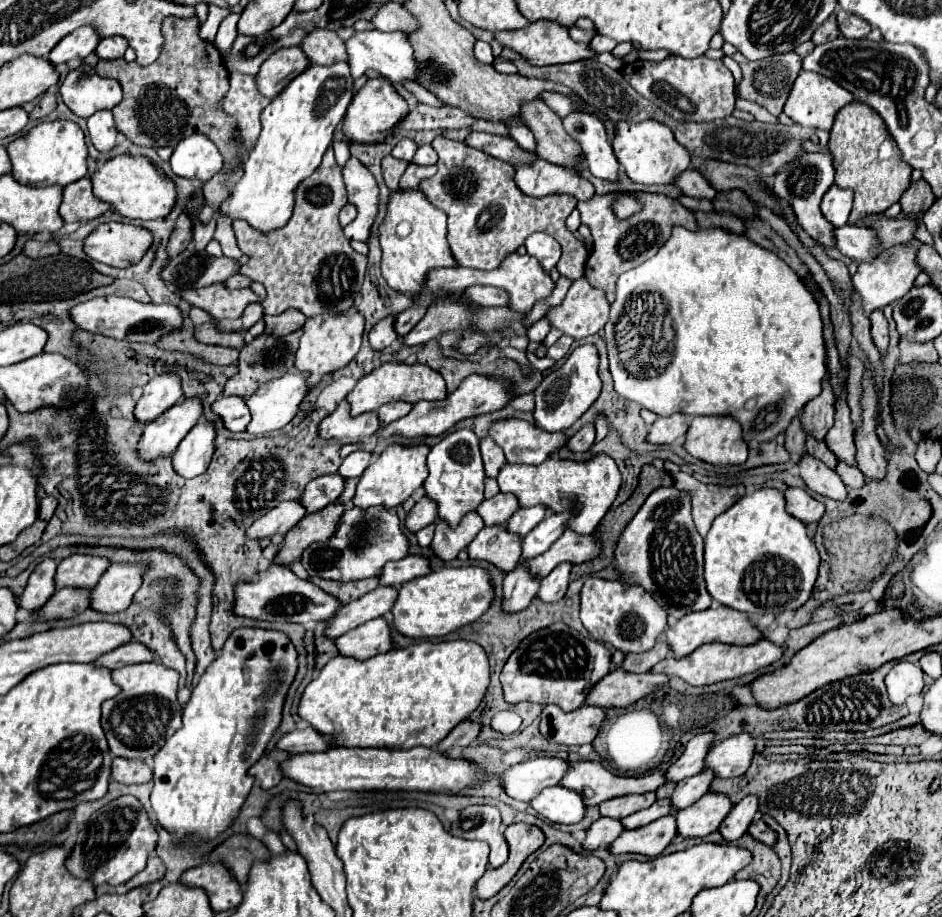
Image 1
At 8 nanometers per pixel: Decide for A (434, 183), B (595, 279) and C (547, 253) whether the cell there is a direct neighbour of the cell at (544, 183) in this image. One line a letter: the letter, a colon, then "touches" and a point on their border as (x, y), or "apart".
A: touches (540, 197)
B: touches (588, 199)
C: apart

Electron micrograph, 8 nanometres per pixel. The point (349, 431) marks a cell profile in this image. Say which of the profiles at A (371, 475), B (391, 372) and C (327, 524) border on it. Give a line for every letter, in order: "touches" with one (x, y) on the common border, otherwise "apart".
A: apart
B: touches (360, 413)
C: apart

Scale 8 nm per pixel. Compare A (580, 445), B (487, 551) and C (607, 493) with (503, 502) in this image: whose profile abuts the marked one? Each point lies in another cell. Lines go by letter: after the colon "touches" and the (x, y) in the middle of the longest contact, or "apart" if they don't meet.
A: apart
B: touches (495, 524)
C: touches (512, 493)

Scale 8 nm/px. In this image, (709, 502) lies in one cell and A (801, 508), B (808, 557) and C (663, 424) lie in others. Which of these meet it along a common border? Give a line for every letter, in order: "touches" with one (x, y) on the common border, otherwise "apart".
A: apart
B: touches (721, 513)
C: apart

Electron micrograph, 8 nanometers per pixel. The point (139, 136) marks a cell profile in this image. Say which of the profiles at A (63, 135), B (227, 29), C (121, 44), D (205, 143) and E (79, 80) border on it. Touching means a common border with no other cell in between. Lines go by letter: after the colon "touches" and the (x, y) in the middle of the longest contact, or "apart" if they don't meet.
A: apart
B: touches (217, 48)
C: touches (111, 59)
D: touches (211, 141)
E: touches (115, 79)

